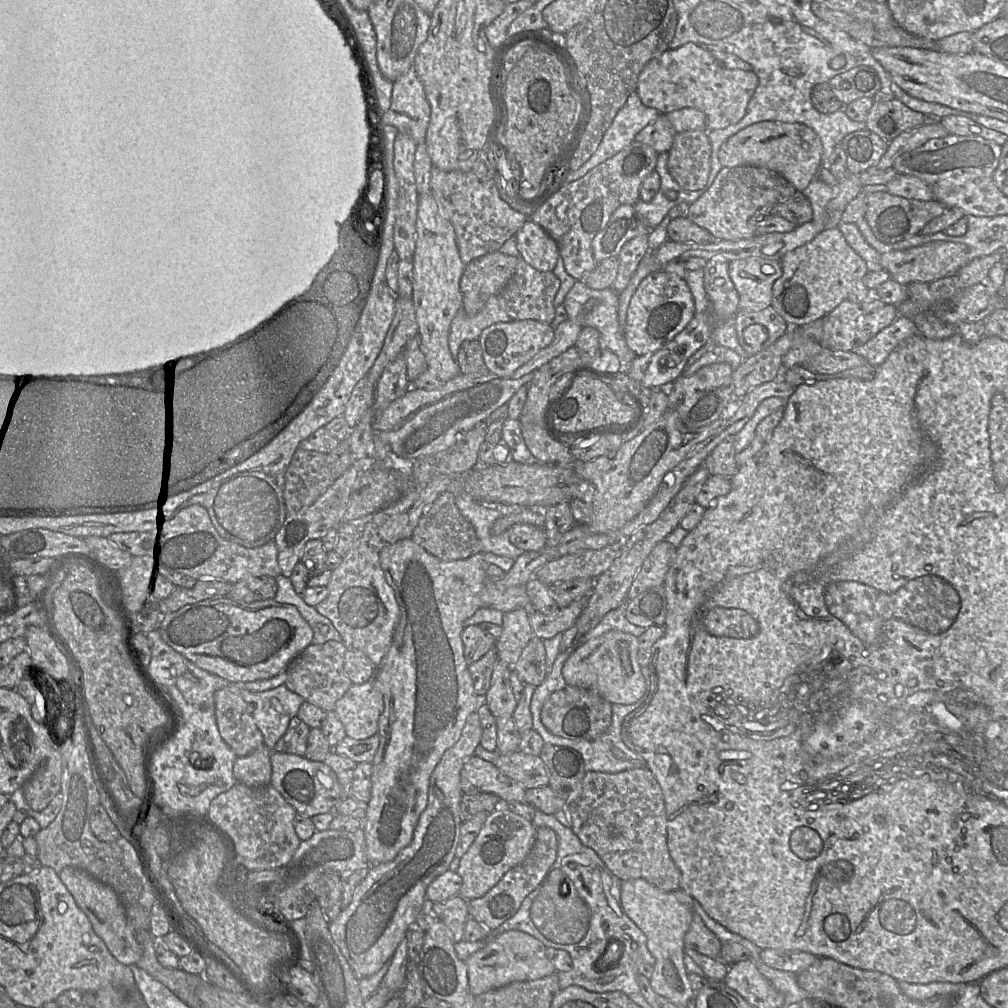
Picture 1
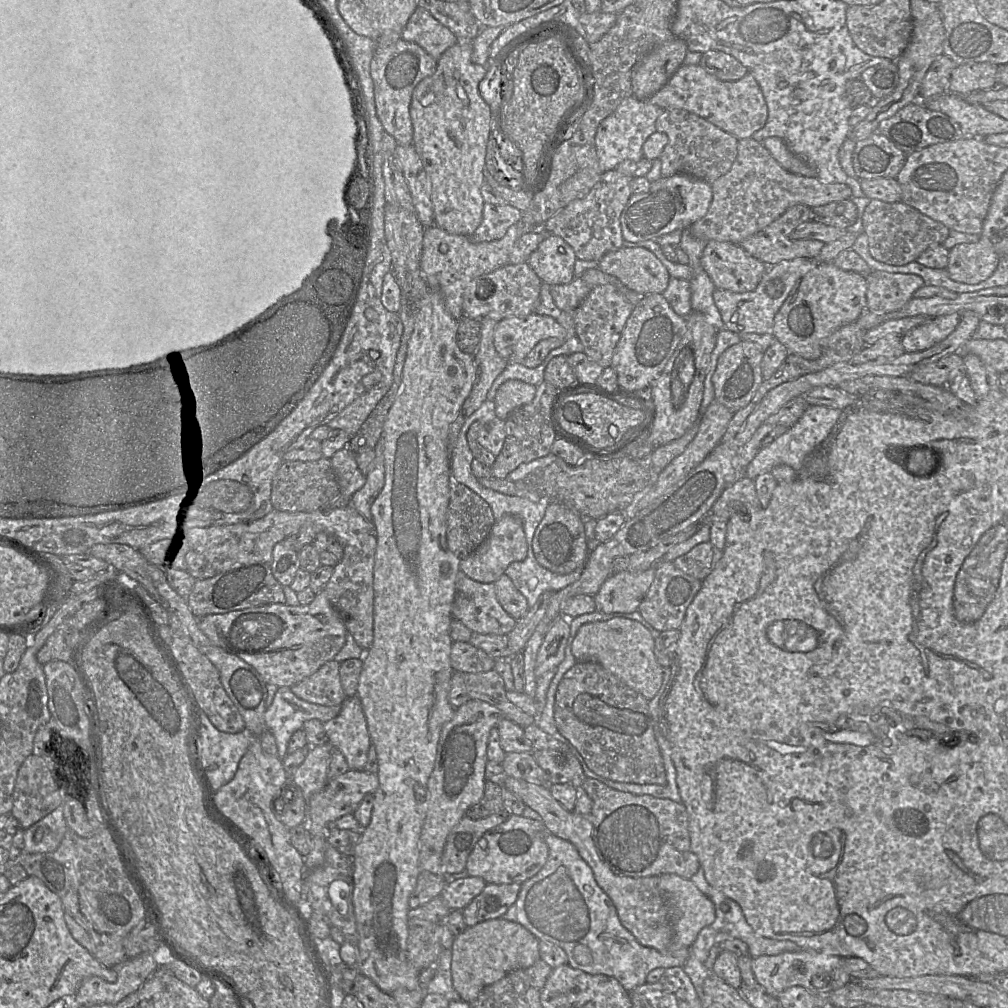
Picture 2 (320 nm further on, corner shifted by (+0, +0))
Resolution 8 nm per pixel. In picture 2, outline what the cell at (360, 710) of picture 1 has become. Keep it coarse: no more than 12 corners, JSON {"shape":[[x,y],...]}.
{"shape":[[360,699],[325,722],[328,743],[363,770],[371,738]]}

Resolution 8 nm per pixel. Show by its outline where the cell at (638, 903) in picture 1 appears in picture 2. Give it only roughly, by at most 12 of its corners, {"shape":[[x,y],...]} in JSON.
{"shape":[[658,877],[673,929],[669,951],[689,949],[716,918],[690,879]]}

